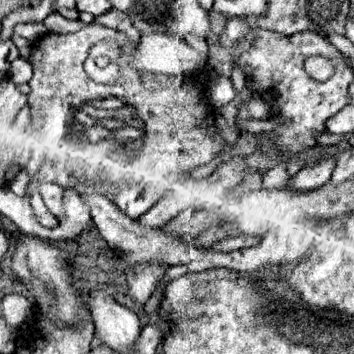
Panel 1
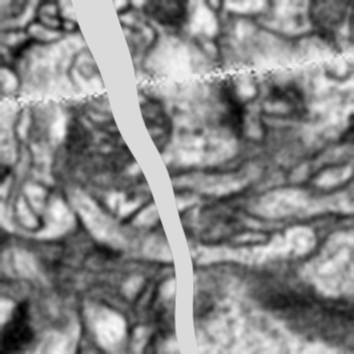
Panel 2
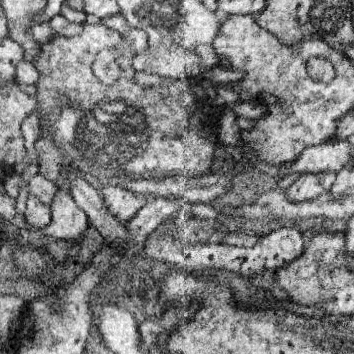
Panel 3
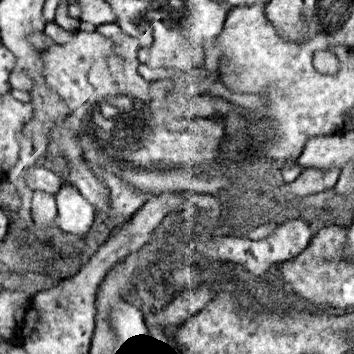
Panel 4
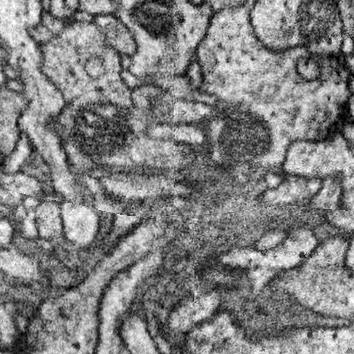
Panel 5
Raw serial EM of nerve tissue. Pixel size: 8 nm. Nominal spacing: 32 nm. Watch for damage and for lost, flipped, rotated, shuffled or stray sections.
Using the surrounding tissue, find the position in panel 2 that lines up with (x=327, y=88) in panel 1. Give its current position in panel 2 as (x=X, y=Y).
(x=349, y=86)

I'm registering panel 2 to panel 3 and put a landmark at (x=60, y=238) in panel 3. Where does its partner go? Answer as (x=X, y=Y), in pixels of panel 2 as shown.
(x=50, y=242)

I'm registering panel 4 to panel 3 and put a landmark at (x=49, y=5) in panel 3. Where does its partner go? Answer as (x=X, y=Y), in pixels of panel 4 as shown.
(x=43, y=13)

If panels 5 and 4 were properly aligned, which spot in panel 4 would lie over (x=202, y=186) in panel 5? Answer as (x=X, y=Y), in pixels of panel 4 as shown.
(x=218, y=180)

